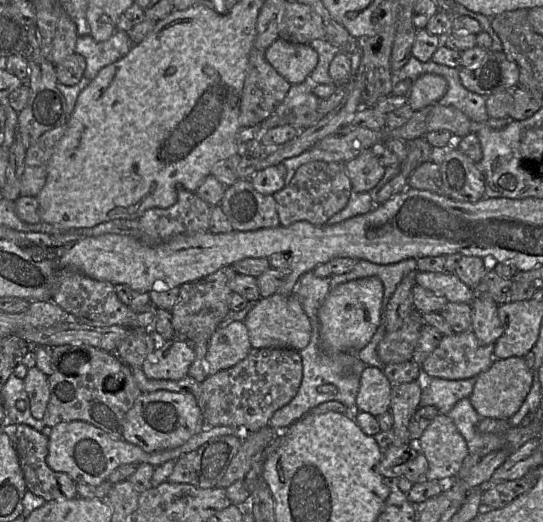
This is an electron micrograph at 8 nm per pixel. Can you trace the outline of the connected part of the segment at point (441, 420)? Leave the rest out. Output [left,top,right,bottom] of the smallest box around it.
[414,414,469,483]

